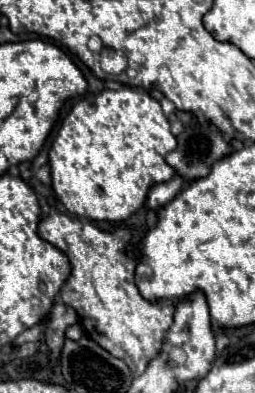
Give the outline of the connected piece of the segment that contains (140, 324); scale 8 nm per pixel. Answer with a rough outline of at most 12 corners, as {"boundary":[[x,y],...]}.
{"boundary":[[51,209],[39,233],[71,261],[61,299],[135,375],[161,351],[171,299],[147,301],[105,233]]}

